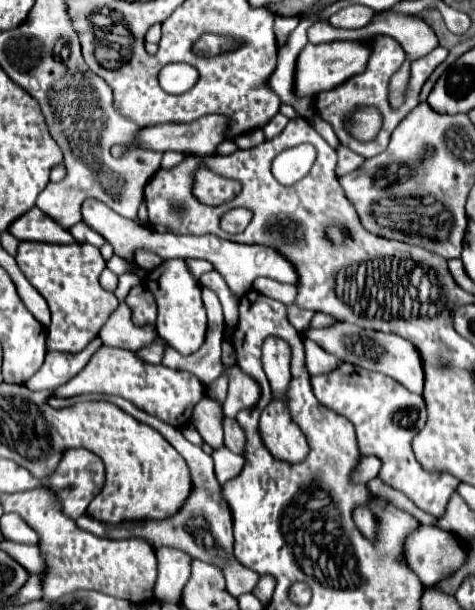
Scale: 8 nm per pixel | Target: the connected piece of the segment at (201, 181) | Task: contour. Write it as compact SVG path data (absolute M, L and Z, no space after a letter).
M197 170L193 194L203 204L217 206L217 204L229 202L231 198L235 198L235 194L239 190L241 190L241 186L235 180L227 180L217 174L211 174L211 170Z

